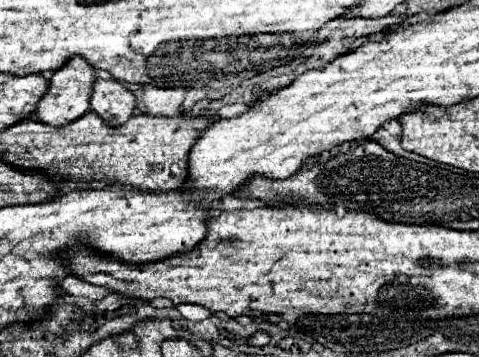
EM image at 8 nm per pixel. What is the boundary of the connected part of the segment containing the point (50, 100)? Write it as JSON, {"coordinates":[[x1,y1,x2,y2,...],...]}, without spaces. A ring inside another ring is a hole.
{"coordinates":[[76,55,74,59,68,61,68,65,64,65,62,69,58,69,52,75,50,89,48,89,46,97,42,97,42,101,38,103,36,117,42,123,50,123,50,125,56,125,56,127,62,127,62,125,76,121,78,117,82,117,90,109,90,95,92,95,94,81,96,81,94,67,84,57]]}

